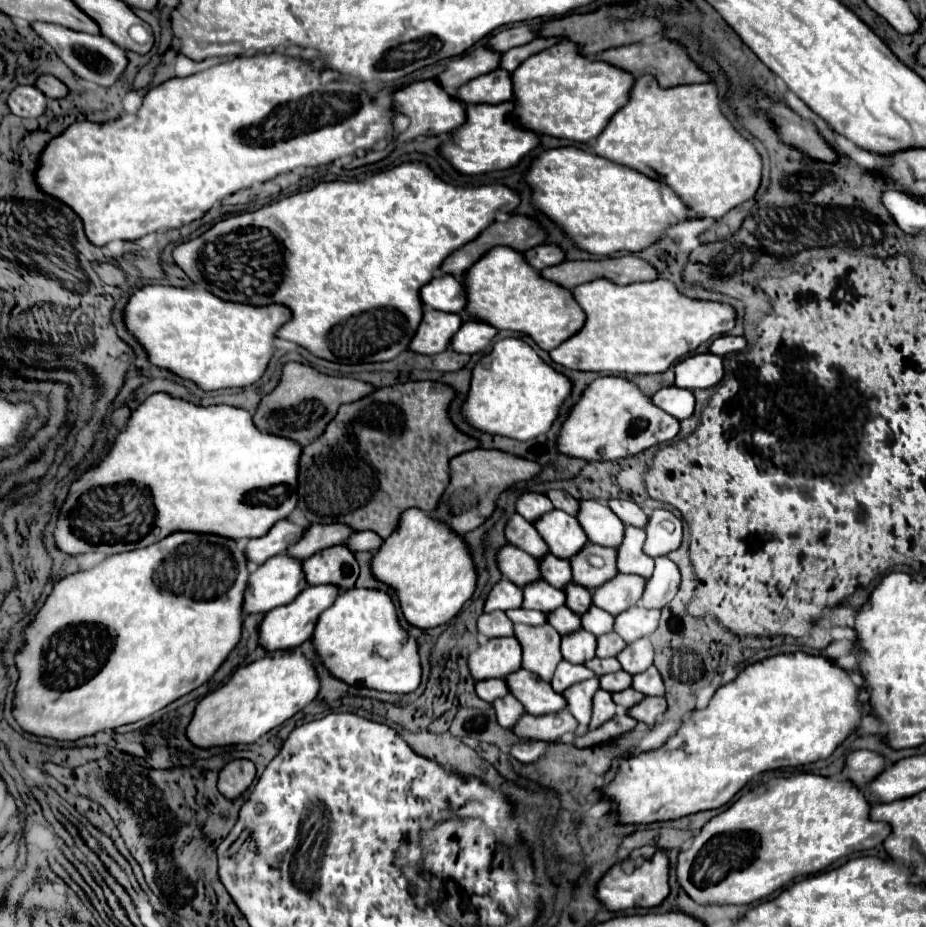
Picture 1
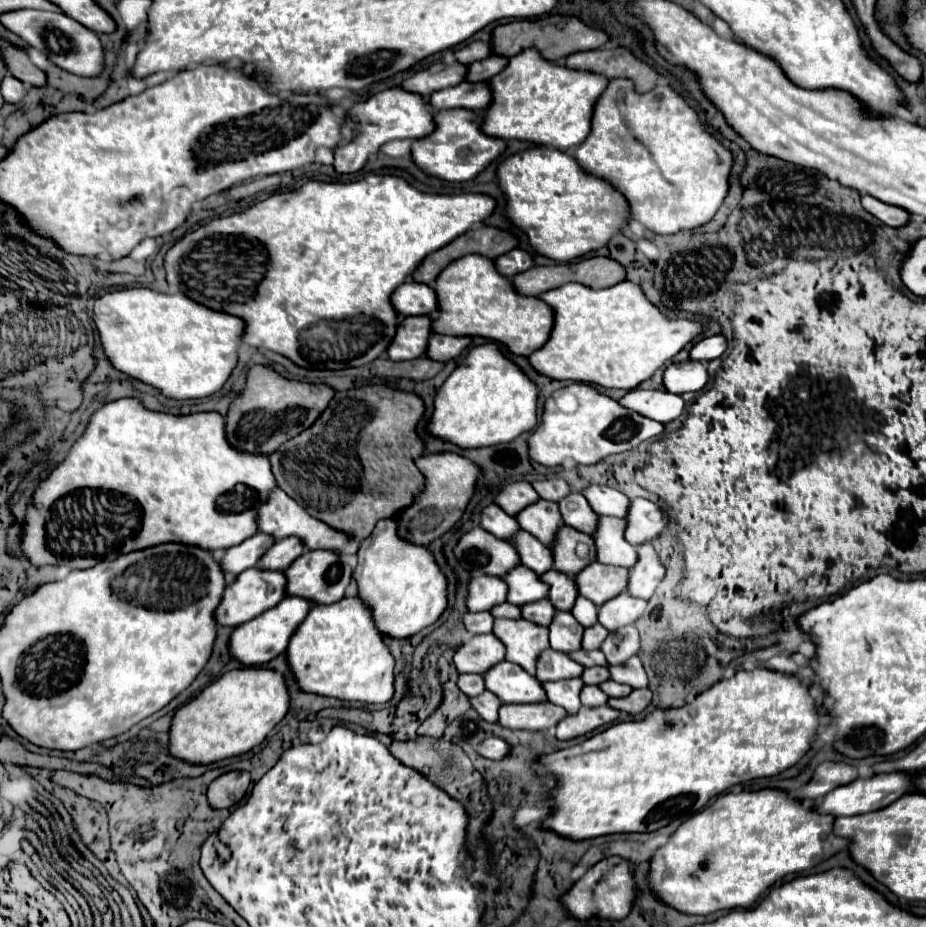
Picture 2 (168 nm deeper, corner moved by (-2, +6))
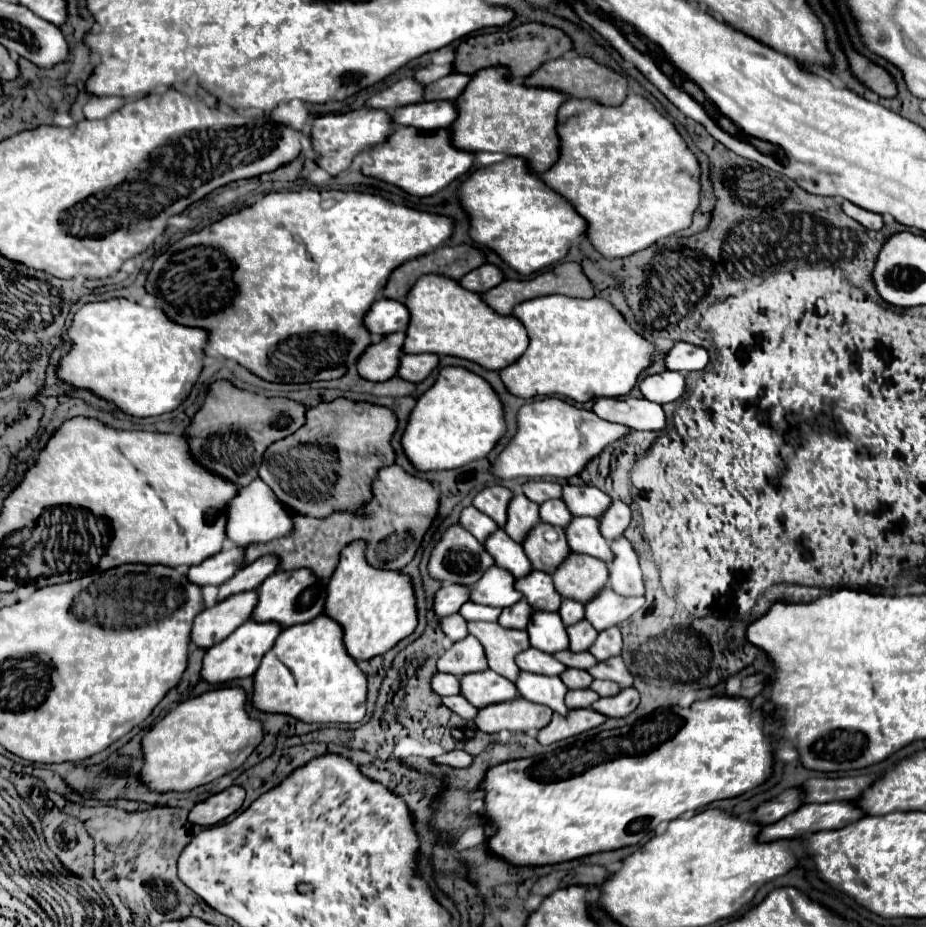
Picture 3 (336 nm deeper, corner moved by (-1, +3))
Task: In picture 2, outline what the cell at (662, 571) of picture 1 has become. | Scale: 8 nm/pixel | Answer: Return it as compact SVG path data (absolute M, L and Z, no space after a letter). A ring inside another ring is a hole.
M650 544L638 546L638 564L630 570L628 580L628 592L636 598L650 600L658 588L658 584L664 580L666 566L662 566L656 550Z

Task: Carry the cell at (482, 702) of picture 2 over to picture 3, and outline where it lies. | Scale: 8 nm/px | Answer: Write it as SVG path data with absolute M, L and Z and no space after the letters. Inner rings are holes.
M453 695L453 697L441 697L443 705L447 705L453 713L457 713L463 719L473 719L477 715L477 709L461 695Z

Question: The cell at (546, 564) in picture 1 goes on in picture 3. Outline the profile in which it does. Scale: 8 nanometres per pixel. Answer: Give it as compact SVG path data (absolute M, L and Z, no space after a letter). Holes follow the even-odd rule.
M503 529L491 533L491 537L487 537L483 547L487 549L487 553L491 553L491 557L495 557L495 565L507 569L513 577L519 579L531 573L531 563L523 553L521 543L515 543L511 537L507 537Z

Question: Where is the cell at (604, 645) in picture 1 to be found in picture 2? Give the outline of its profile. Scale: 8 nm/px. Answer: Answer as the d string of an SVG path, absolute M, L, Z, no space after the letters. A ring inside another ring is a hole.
M600 624L586 628L584 640L582 640L582 650L598 650L600 642L604 642L606 636L608 636L608 630L604 630L604 626L600 626Z

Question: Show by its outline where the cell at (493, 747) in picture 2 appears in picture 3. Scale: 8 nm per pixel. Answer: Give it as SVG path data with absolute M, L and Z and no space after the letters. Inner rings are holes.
M449 751L449 753L433 759L435 765L449 765L449 767L467 767L467 765L471 765L471 761L473 761L473 757L467 755L465 751Z

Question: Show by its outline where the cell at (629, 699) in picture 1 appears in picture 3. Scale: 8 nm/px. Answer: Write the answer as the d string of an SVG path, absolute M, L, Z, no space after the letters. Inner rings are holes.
M593 681L591 683L591 689L595 693L599 693L601 697L607 697L607 695L615 695L619 691L619 685L617 683L611 683L611 681Z

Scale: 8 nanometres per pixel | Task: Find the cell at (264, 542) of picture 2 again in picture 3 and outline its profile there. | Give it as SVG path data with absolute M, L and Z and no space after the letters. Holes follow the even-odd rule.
M227 545L213 557L207 557L203 563L187 569L187 577L202 588L205 606L213 606L221 583L231 579L243 565L245 549L239 545Z

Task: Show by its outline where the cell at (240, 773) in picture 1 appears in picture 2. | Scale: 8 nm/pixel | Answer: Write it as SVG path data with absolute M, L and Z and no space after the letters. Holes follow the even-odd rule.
M232 770L218 776L208 788L208 802L212 808L230 808L242 800L250 784L250 772Z

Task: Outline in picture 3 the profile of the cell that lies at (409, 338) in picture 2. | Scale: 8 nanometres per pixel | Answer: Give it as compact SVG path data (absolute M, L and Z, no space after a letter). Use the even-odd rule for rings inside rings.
M391 333L385 335L379 343L367 347L367 353L359 357L357 373L365 381L387 381L395 377L401 357L401 345L405 341L405 333Z

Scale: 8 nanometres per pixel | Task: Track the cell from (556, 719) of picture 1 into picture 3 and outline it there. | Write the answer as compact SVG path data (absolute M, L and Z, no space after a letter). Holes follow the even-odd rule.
M511 699L505 703L497 703L497 705L489 705L489 707L479 709L479 717L475 717L475 723L483 733L499 733L501 729L507 729L507 731L535 729L535 731L539 731L545 725L549 725L551 715L553 715L553 711L547 709L545 705L537 705L537 703L531 703L525 699Z

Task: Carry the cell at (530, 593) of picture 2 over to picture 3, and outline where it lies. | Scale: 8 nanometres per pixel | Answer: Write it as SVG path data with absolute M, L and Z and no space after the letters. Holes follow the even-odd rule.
M491 567L483 577L471 587L471 597L469 601L475 601L479 605L491 605L491 607L511 607L517 603L523 595L515 591L513 587L515 577L507 573L505 569Z

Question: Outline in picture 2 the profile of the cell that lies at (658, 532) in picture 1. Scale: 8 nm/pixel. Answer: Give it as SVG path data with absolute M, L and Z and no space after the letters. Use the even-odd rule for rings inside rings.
M644 498L632 500L626 522L626 540L634 546L640 546L642 542L652 542L662 534L664 528L670 526L668 516L654 502Z

